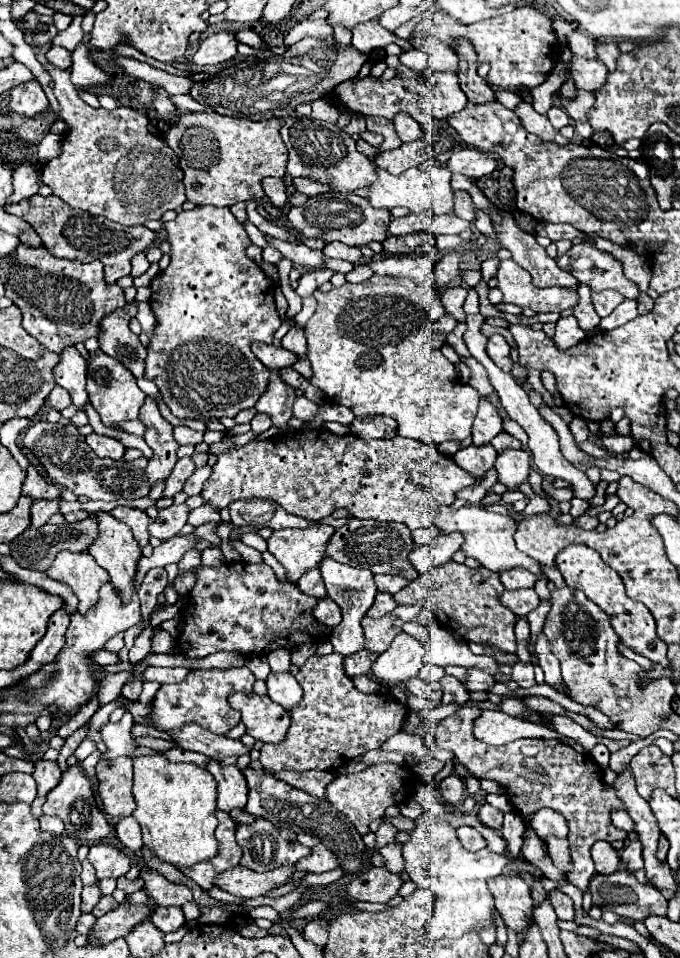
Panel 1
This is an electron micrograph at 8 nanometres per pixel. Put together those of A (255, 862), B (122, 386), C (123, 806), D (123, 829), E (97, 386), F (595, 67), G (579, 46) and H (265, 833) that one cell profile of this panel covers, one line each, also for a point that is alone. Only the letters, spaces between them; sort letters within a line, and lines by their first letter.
A H
B E
C
D
F
G

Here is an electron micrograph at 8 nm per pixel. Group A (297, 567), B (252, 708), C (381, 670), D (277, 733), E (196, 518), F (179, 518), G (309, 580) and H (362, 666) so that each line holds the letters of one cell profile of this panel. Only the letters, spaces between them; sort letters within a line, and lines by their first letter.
A
B D
C
E
F
G
H

